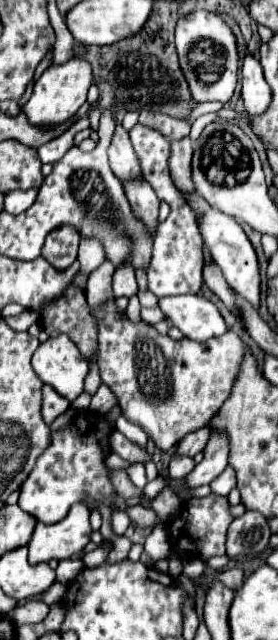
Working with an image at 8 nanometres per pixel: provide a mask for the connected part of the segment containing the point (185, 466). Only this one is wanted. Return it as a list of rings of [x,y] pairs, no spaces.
[[[172,453],[170,465],[168,465],[170,477],[172,477],[172,479],[184,479],[184,477],[194,469],[194,465],[196,465],[196,463],[194,463],[194,459],[192,459],[192,457]]]

